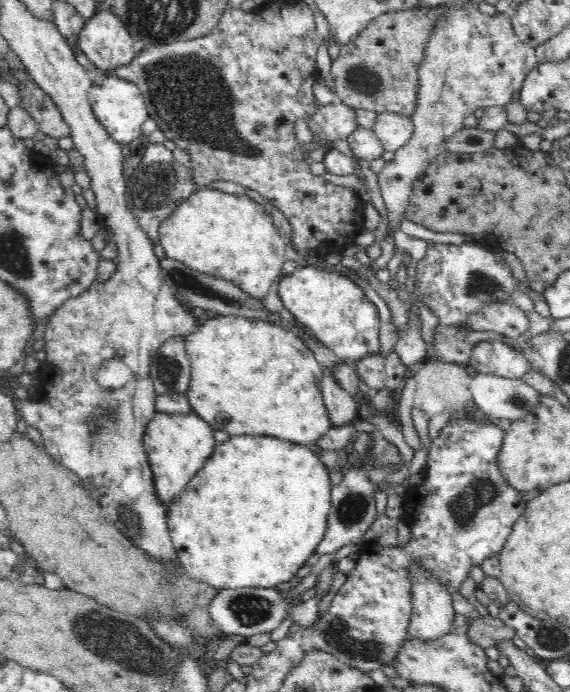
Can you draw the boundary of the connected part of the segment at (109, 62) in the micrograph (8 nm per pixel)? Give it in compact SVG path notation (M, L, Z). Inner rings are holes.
M97 11L78 34L78 47L101 74L112 75L136 56L131 34L116 16Z

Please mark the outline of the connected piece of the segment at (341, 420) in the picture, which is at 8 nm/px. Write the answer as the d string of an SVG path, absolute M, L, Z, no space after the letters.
M323 366L323 399L332 427L347 425L356 416L358 407L352 396L338 383L332 368Z

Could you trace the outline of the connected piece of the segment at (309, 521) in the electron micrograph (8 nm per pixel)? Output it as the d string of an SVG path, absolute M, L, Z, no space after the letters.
M230 435L226 442L215 444L214 450L204 461L203 467L167 504L167 527L170 529L170 538L178 553L181 570L186 571L190 578L209 584L216 590L245 587L276 588L282 582L294 577L308 558L315 554L315 548L326 530L326 519L331 507L331 488L326 467L309 446L266 435Z

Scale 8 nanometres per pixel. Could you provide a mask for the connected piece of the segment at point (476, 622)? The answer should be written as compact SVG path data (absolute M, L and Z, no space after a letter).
M490 615L474 616L466 635L471 644L481 646L483 649L495 646L500 640L516 640L514 629L510 629L498 618Z

